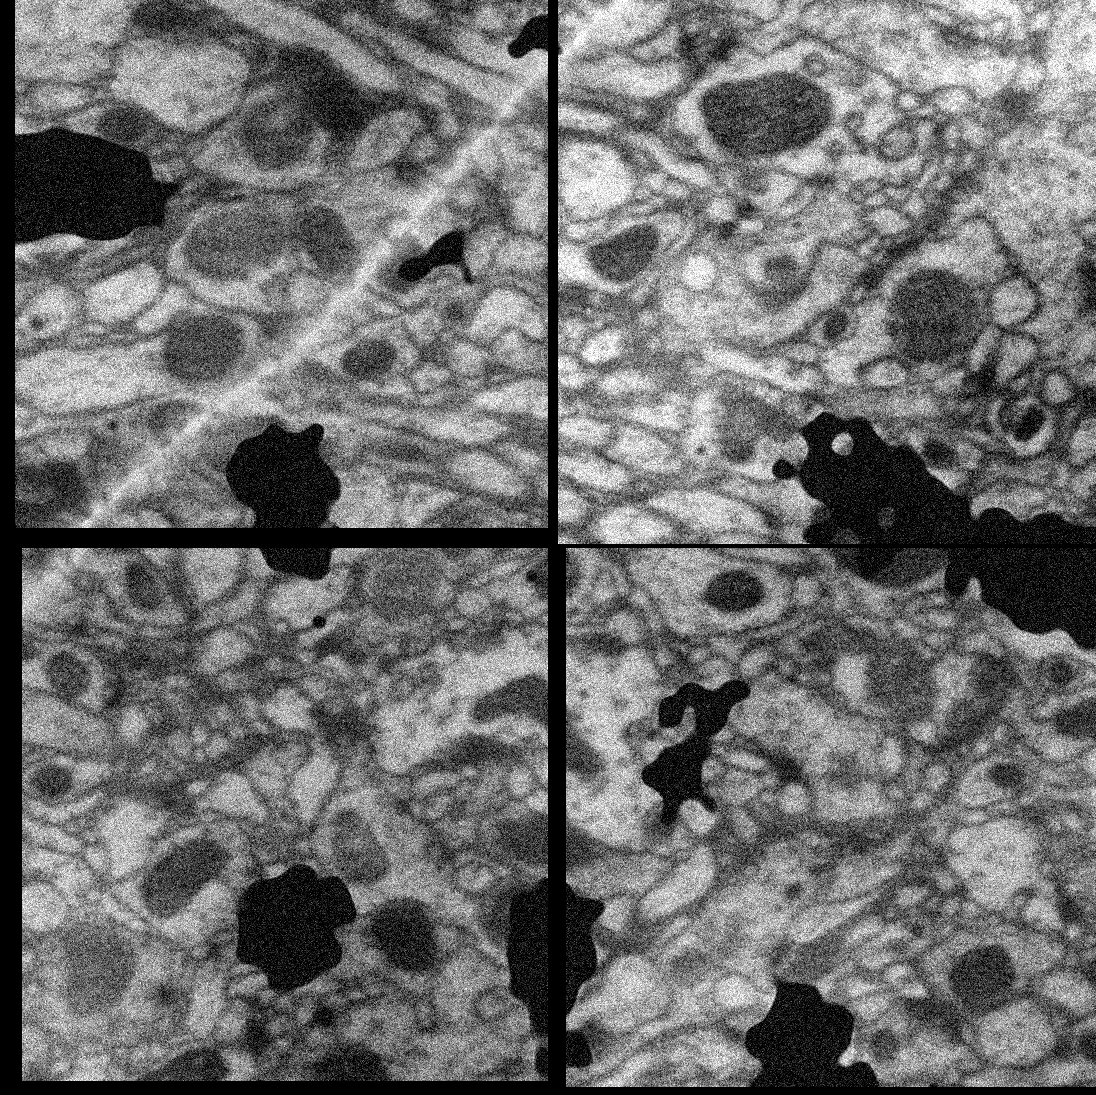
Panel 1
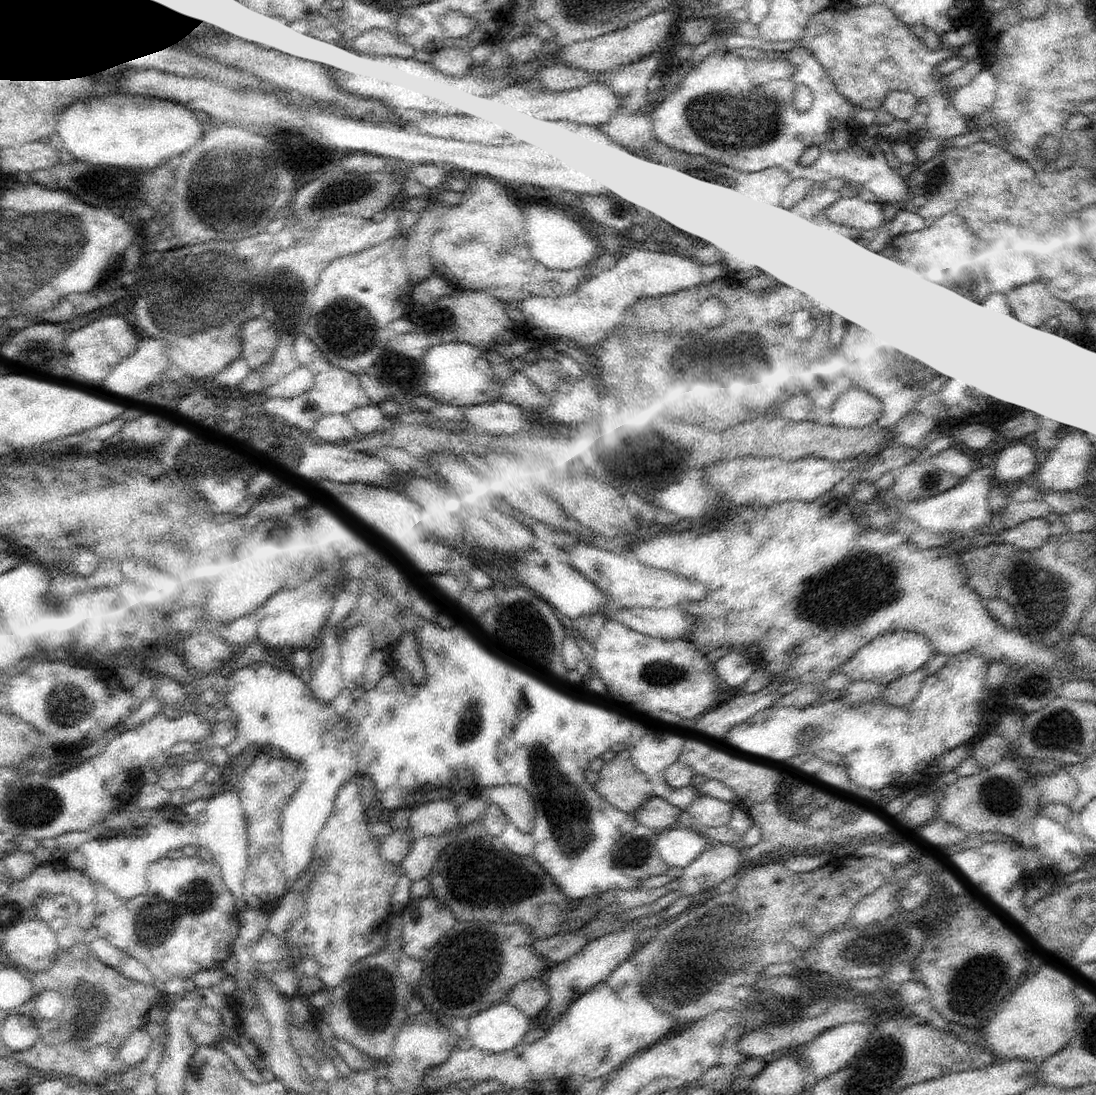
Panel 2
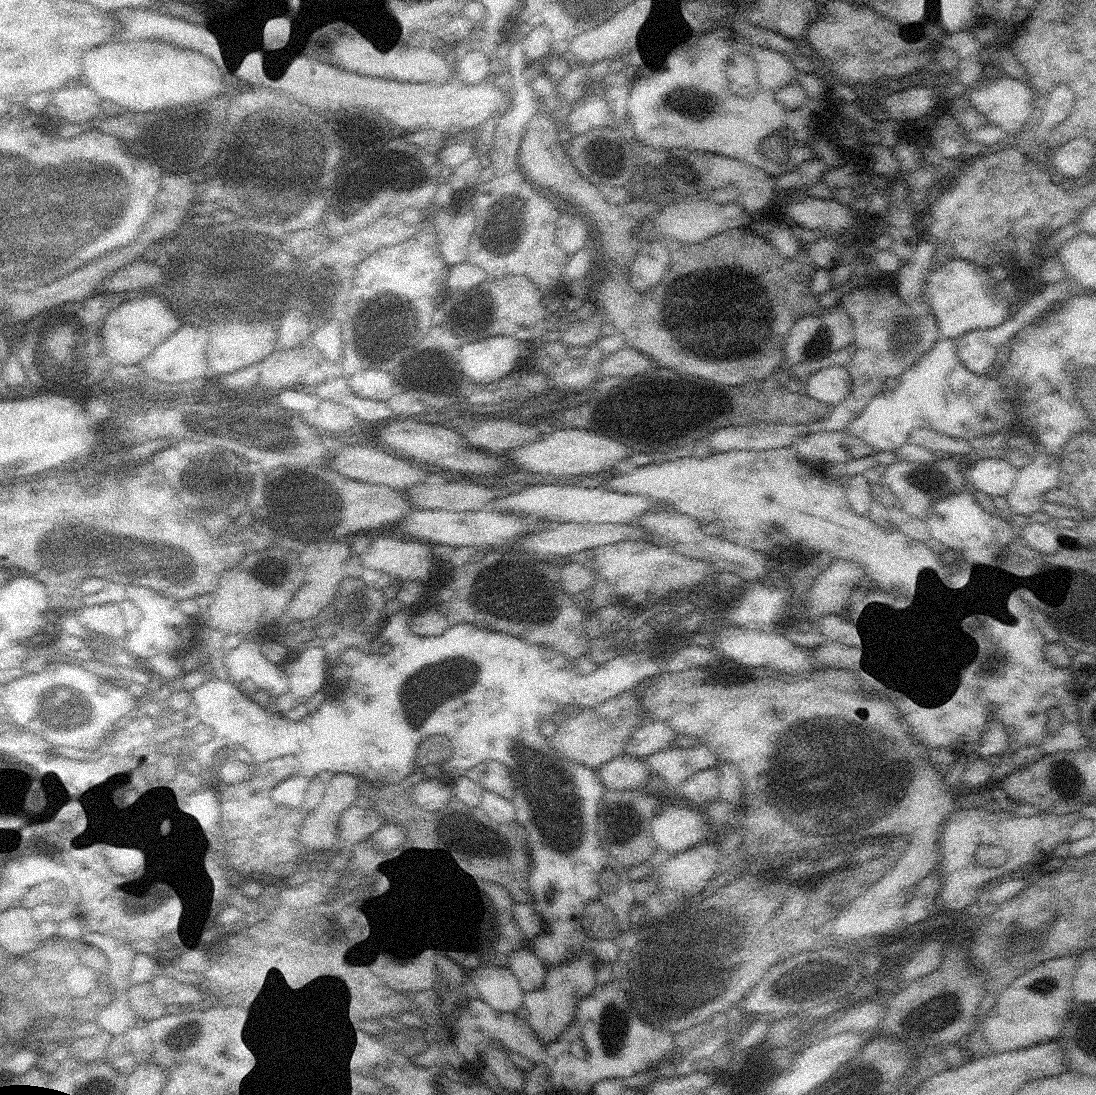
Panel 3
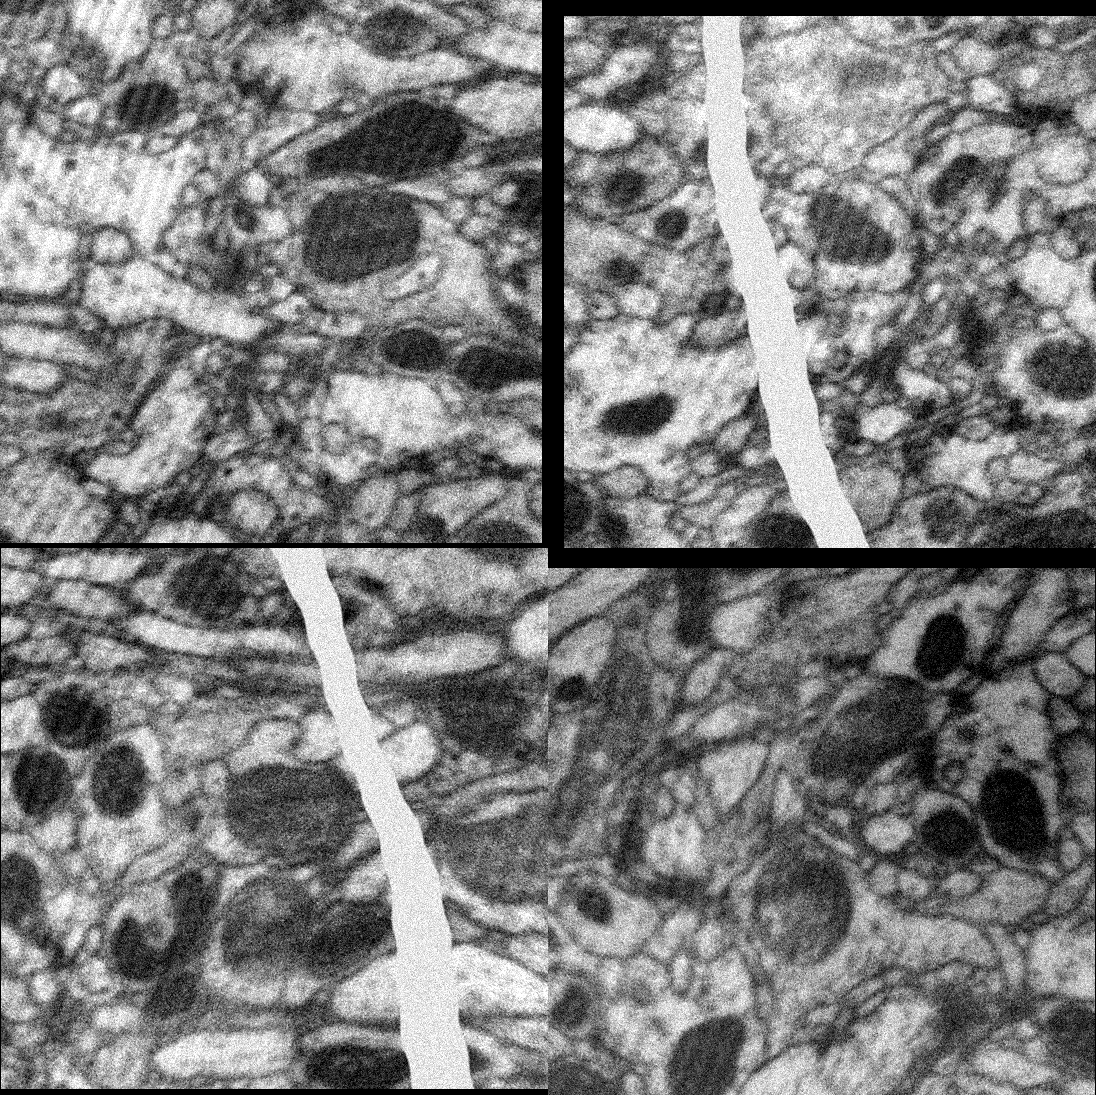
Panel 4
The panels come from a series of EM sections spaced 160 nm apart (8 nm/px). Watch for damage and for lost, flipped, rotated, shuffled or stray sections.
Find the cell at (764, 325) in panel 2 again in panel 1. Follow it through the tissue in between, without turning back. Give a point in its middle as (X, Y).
(733, 312)

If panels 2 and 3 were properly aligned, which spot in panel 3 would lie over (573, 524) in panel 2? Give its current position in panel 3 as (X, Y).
(580, 476)

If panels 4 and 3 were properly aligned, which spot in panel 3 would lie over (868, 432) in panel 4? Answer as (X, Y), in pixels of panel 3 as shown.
(255, 663)

